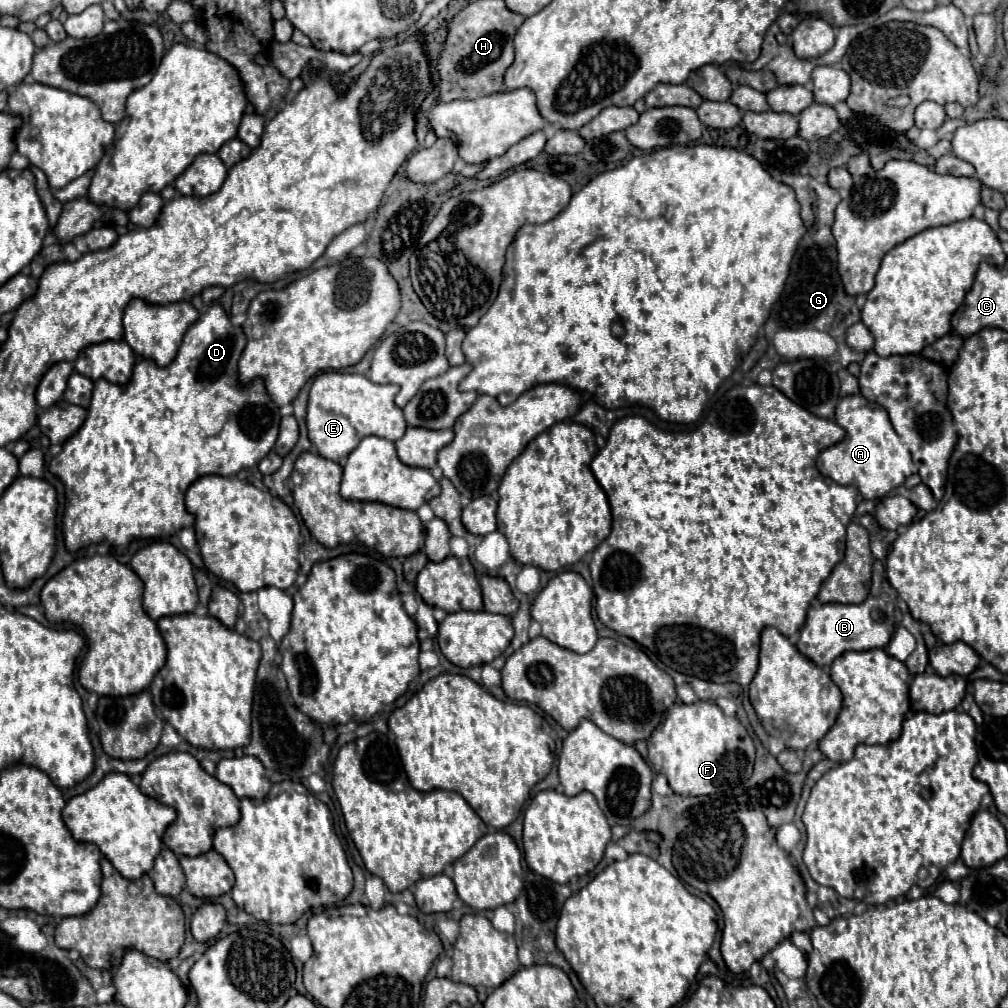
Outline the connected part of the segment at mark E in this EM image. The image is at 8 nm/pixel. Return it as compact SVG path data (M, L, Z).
M324 371L310 389L308 399L308 437L316 445L318 453L330 461L346 459L366 435L378 435L388 441L398 441L406 431L406 419L402 409L394 403L400 387L388 383L378 385L358 373Z

